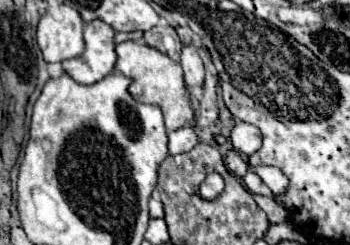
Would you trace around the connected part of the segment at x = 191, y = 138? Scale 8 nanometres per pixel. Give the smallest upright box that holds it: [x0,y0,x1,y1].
[168,126,198,156]

